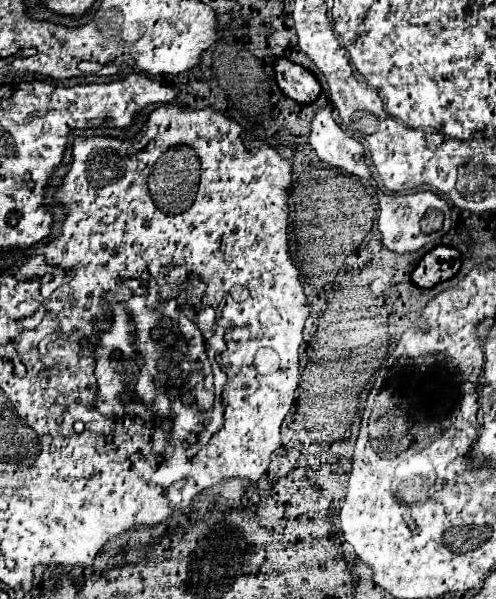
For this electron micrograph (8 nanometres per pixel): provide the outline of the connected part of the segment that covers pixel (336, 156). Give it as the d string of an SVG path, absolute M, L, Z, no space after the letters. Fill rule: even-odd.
M319 109L311 121L311 147L319 159L349 175L371 175L365 163L365 149L333 121L329 109Z

